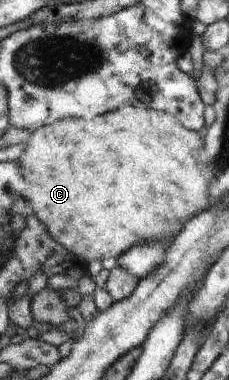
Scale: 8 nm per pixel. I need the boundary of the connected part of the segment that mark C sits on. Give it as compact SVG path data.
M122 105L102 114L100 118L90 120L90 122L86 122L86 119L83 118L71 118L40 127L38 130L31 132L27 143L28 146L25 146L24 153L17 160L20 166L24 166L24 170L27 171L27 178L31 182L23 196L33 206L33 214L46 226L50 236L83 263L90 263L92 260L104 260L107 257L120 258L126 250L132 250L132 246L140 246L140 242L170 243L184 228L184 224L188 220L210 207L208 183L213 181L213 168L209 165L206 150L204 150L204 140L196 130L184 128L180 121L170 113L132 105Z

